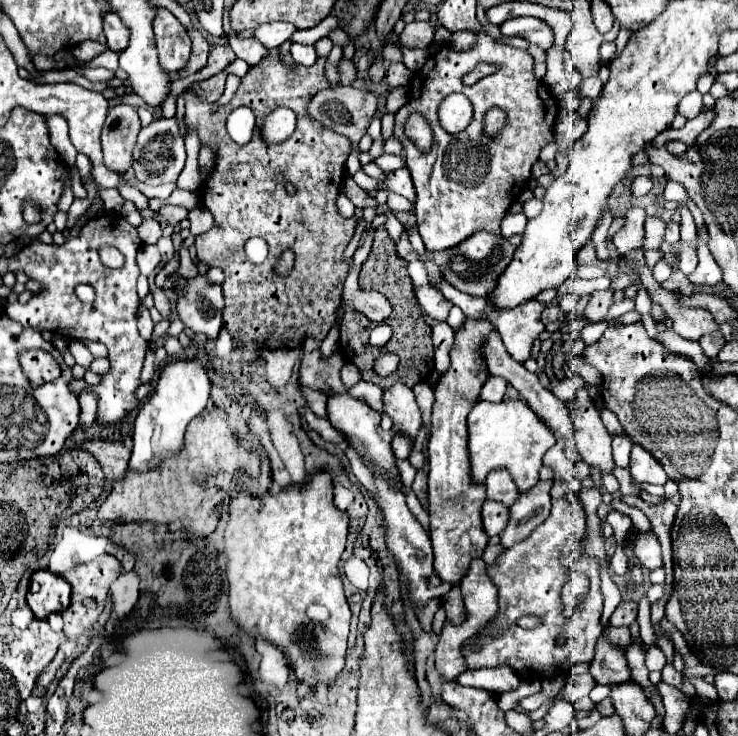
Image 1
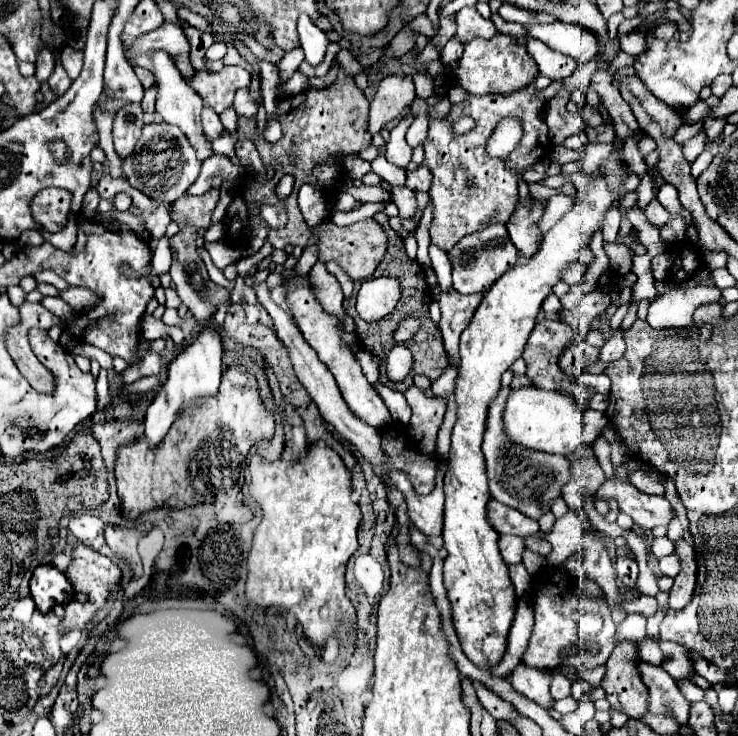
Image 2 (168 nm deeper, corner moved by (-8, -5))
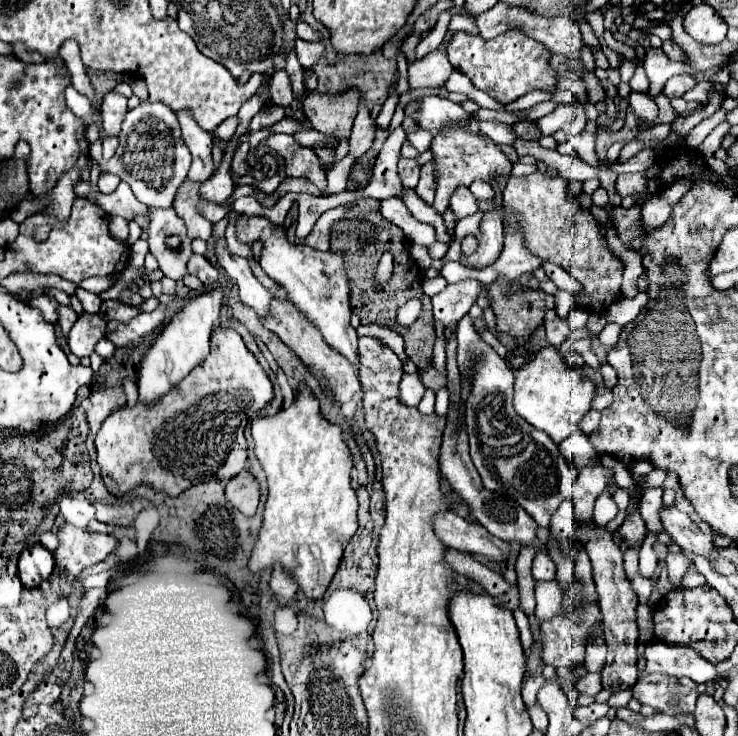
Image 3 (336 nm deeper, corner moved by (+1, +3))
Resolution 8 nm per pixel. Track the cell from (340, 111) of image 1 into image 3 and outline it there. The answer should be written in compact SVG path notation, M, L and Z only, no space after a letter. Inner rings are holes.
M440 46L436 52L430 52L428 56L424 56L424 60L412 62L408 66L408 86L410 88L444 86L452 72L454 68L448 62L446 48Z

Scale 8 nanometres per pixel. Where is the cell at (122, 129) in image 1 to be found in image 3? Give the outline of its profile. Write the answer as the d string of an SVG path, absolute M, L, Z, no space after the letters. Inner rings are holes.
M108 92L104 96L104 102L102 102L102 124L104 124L104 132L108 136L118 136L120 134L120 128L122 128L122 122L124 122L124 116L128 112L128 98L122 96L122 94L116 94L116 92Z

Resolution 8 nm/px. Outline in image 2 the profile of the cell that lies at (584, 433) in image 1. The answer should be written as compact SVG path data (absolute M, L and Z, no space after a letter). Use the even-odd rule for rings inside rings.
M619 480L605 482L597 498L615 498L619 502L619 510L629 514L635 524L639 524L645 530L653 530L657 526L667 526L673 514L673 506L667 498L643 494L633 484L623 484Z

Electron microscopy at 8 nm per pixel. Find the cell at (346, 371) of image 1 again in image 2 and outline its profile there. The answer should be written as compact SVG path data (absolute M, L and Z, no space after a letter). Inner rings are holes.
M375 384L375 390L381 394L381 398L385 400L393 420L399 424L399 426L407 426L409 424L409 418L411 418L411 406L407 404L405 400L405 394L403 392L397 392L397 390L391 390L383 384Z

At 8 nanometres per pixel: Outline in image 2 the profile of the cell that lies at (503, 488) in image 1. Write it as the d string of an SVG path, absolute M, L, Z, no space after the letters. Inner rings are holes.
M509 386L501 388L487 416L487 430L483 436L483 456L487 466L489 492L491 492L491 498L495 498L497 502L513 506L525 516L539 520L547 510L551 510L553 500L561 496L561 488L565 486L565 480L569 480L569 458L549 456L547 452L529 452L529 448L521 448L505 440L505 430L501 428L501 416L503 416L505 400L509 398L509 394L511 394Z

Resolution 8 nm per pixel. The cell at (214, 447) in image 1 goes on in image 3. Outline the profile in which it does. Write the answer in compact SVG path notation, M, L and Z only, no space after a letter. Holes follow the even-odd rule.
M214 330L210 340L210 354L204 364L200 364L200 368L194 368L172 392L168 392L168 396L164 396L164 400L160 400L160 404L144 408L138 402L134 408L126 406L104 420L94 442L106 488L118 498L128 490L138 488L140 484L150 486L158 492L166 492L168 496L178 496L186 488L200 484L206 478L230 480L226 484L226 500L230 500L230 504L242 514L254 516L260 498L258 482L248 472L240 474L246 468L248 458L244 430L246 424L256 418L264 406L270 404L270 400L272 382L268 380L256 358L248 352L240 334L236 330Z

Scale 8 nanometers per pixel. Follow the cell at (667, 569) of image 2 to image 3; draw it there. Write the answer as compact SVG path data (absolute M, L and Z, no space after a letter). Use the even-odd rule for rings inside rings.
M678 552L678 554L668 554L666 556L666 570L668 570L668 578L670 578L670 582L674 584L674 586L678 586L678 582L682 580L682 576L684 576L684 572L688 570L688 566L692 566L692 560L688 560L682 552Z

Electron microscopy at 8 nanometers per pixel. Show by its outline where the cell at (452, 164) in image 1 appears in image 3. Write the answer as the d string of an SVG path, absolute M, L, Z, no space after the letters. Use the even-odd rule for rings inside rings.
M456 124L456 126L444 126L438 130L438 134L432 140L430 152L434 156L434 172L436 172L436 200L432 208L442 216L450 204L450 196L458 186L470 188L472 182L492 182L498 176L510 176L512 162L502 152L500 144L492 142L488 136L474 132L470 124Z

